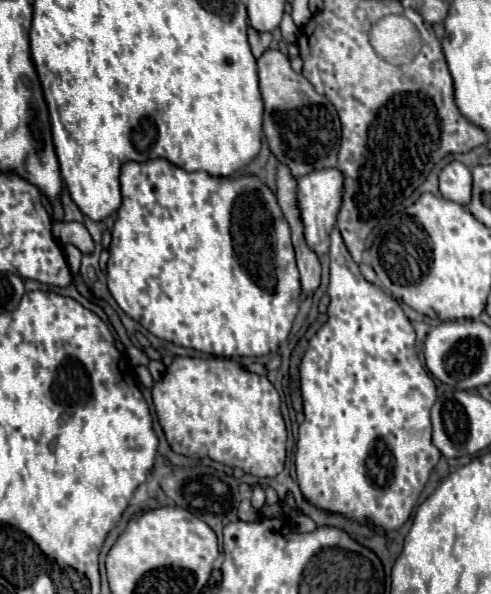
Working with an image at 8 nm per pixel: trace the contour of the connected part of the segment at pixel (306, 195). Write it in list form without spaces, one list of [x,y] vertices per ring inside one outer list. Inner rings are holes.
[[[328,168],[328,170],[310,172],[308,176],[302,176],[296,182],[298,182],[296,202],[300,208],[302,226],[304,226],[304,240],[312,252],[316,252],[318,256],[324,256],[328,254],[330,232],[334,228],[336,214],[342,202],[342,174],[336,168]]]

